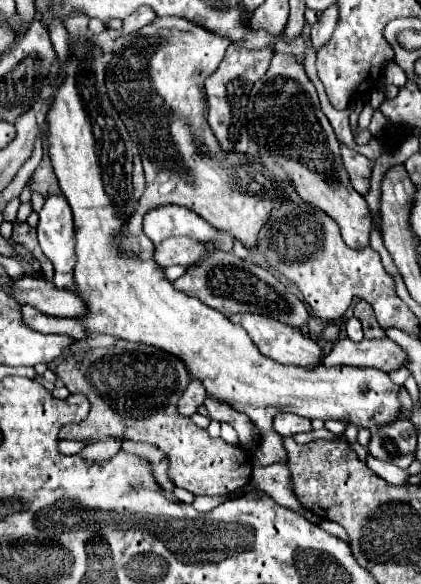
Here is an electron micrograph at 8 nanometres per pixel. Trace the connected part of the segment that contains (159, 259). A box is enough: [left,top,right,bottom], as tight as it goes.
[153,237,203,267]

